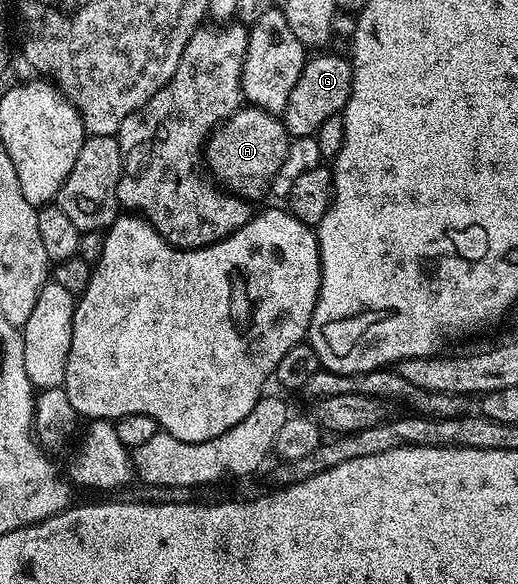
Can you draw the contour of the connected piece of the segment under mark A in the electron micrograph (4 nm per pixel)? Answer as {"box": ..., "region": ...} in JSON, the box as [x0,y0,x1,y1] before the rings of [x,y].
{"box":[202,105,290,201],"region":[[[244,105],[208,136],[202,159],[215,182],[241,199],[257,201],[271,192],[274,177],[278,177],[282,161],[286,161],[289,142],[290,136],[281,116]]]}

